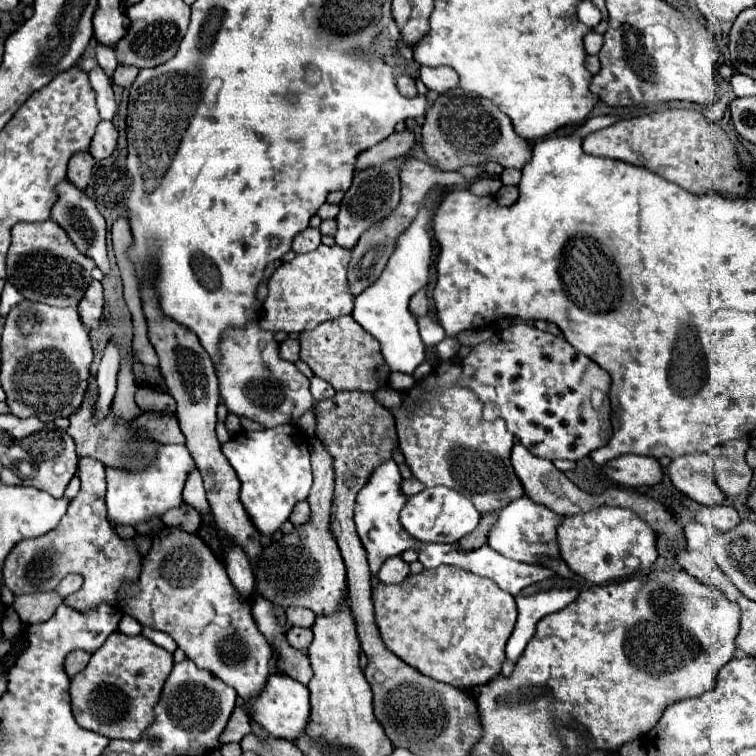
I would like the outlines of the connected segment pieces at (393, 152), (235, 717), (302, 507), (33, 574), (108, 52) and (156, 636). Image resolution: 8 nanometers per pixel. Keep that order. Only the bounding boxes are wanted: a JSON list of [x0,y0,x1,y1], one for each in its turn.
[[356,130,416,170],[220,704,250,744],[288,500,310,526],[4,458,140,612],[96,44,118,80],[142,628,176,652]]

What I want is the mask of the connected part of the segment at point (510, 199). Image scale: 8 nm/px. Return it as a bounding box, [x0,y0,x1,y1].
[496,186,518,206]

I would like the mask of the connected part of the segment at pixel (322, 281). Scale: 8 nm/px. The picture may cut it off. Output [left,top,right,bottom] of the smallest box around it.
[258,244,354,332]

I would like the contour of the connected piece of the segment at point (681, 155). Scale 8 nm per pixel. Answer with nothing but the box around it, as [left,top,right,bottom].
[582,110,750,196]

